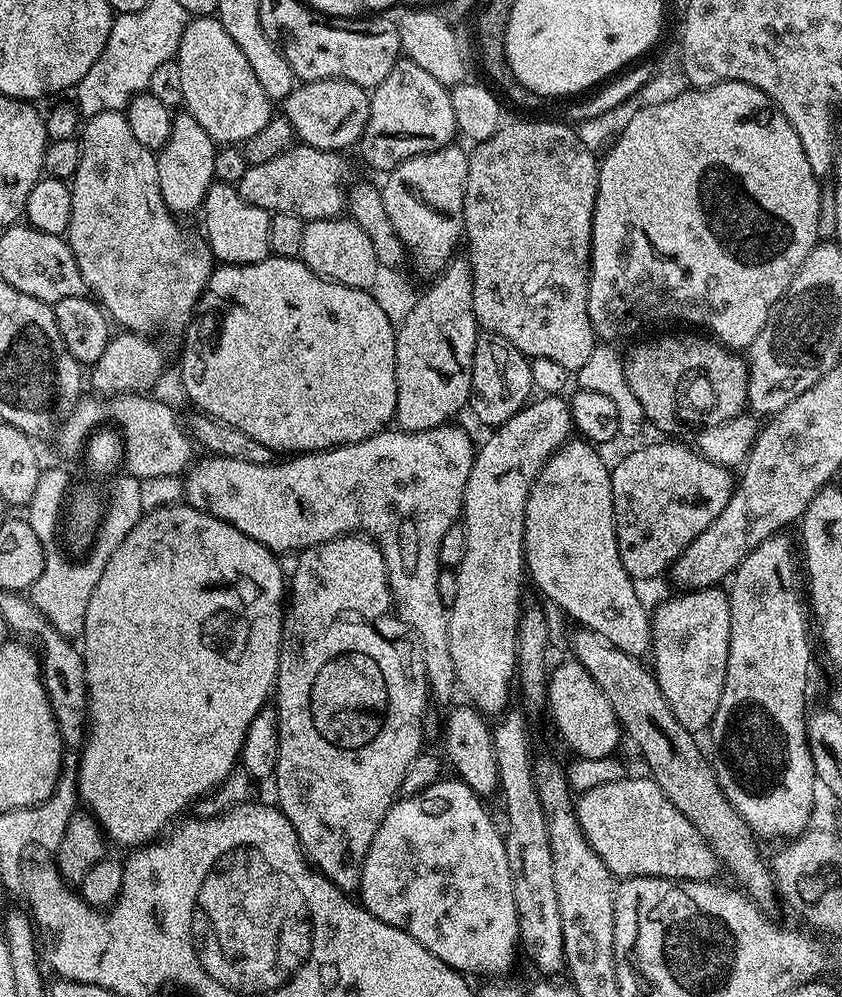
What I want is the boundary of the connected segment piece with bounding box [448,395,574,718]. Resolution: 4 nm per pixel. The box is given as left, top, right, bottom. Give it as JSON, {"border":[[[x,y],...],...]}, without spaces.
{"border":[[[563,395],[545,396],[533,399],[531,402],[519,408],[513,416],[511,416],[505,424],[495,425],[491,429],[492,432],[488,436],[488,441],[484,445],[479,445],[476,448],[476,457],[470,466],[470,478],[466,478],[466,490],[464,491],[464,507],[462,509],[462,523],[464,525],[464,533],[466,534],[466,558],[462,558],[460,567],[455,569],[456,581],[458,582],[458,595],[454,598],[454,602],[450,606],[448,614],[448,633],[450,634],[450,658],[454,658],[454,670],[456,671],[457,685],[469,696],[471,707],[477,712],[488,718],[496,718],[501,715],[509,707],[508,695],[513,695],[514,692],[514,677],[517,675],[516,670],[516,631],[520,625],[520,613],[522,611],[522,603],[520,604],[520,587],[523,586],[524,580],[526,584],[526,565],[524,562],[524,515],[526,514],[526,502],[530,490],[534,486],[534,482],[538,478],[538,474],[544,468],[544,464],[548,459],[557,452],[564,444],[568,443],[573,435],[574,429],[572,426],[572,410],[569,401]]]}

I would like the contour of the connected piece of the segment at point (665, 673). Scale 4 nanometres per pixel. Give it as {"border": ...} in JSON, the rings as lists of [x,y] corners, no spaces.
{"border":[[[723,587],[697,588],[676,594],[673,598],[660,601],[650,612],[652,622],[652,647],[650,671],[656,678],[662,694],[674,718],[683,728],[693,734],[711,725],[714,714],[718,710],[718,698],[722,698],[722,686],[726,682],[726,658],[730,646],[730,610],[728,609],[728,593]]]}

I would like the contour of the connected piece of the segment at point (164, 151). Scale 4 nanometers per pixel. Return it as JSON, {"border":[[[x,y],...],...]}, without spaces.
{"border":[[[180,110],[180,113],[177,111],[173,115],[170,138],[166,142],[166,146],[155,153],[155,157],[158,170],[158,190],[162,194],[162,202],[166,202],[166,206],[177,217],[185,218],[184,216],[190,215],[191,212],[199,213],[203,209],[206,194],[216,180],[214,162],[217,151],[217,141],[213,140],[210,134],[206,134],[206,130],[202,130],[202,126],[198,126],[196,119],[187,110]]]}

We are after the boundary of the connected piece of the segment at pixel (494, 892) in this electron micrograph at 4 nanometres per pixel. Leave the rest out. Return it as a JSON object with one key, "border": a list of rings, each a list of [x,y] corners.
{"border":[[[441,778],[424,792],[420,792],[416,796],[397,799],[393,803],[392,810],[386,814],[384,822],[378,826],[378,834],[374,834],[374,842],[366,854],[364,865],[360,867],[358,900],[371,916],[410,934],[410,938],[414,938],[414,942],[426,946],[426,950],[430,950],[430,954],[434,954],[434,958],[438,958],[446,966],[450,966],[453,972],[467,974],[469,977],[504,978],[507,977],[504,975],[516,964],[516,952],[518,956],[520,943],[518,914],[514,906],[514,886],[510,878],[510,862],[506,862],[504,838],[501,829],[498,830],[492,825],[492,816],[484,809],[485,801],[472,792],[470,786],[466,786],[460,779],[451,779]]]}

